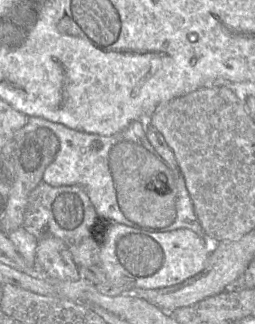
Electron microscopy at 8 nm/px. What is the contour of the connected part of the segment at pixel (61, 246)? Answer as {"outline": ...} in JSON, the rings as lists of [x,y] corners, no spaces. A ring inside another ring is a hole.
{"outline":[[[57,237],[38,239],[36,263],[50,278],[60,281],[77,281],[81,278],[68,246]]]}

